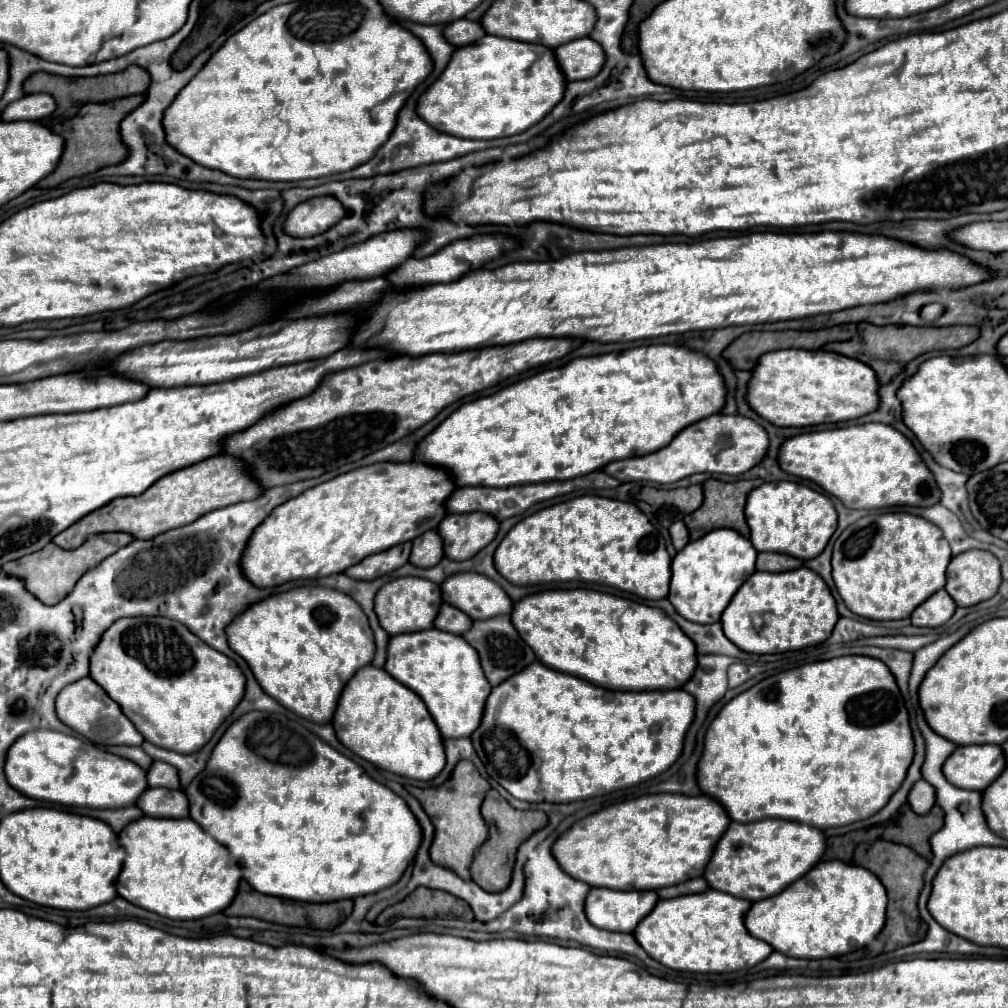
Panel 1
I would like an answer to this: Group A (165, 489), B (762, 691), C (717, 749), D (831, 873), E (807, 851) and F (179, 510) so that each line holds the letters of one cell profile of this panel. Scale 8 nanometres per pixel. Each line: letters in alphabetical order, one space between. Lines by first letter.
A F
B C
D
E

